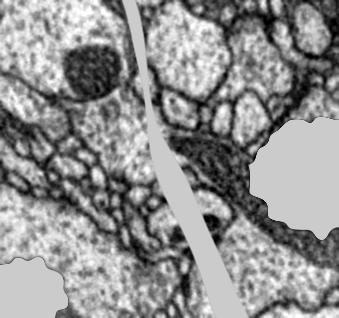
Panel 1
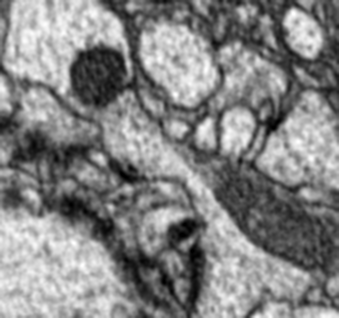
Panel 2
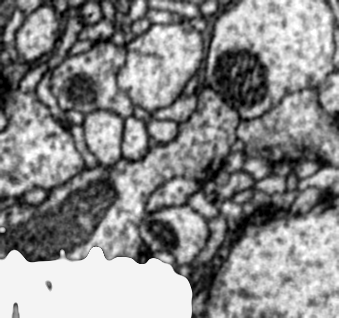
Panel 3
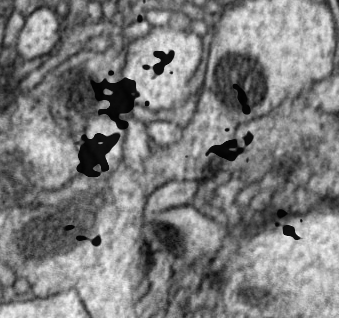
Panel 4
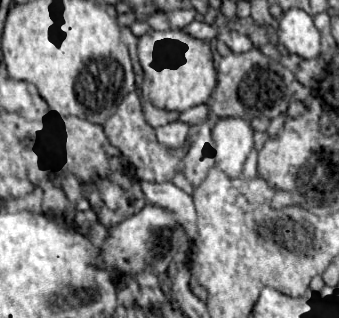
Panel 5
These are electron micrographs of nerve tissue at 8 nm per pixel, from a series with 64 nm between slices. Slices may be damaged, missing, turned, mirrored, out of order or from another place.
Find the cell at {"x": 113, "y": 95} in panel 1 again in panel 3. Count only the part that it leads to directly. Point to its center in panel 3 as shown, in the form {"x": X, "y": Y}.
{"x": 83, "y": 240}

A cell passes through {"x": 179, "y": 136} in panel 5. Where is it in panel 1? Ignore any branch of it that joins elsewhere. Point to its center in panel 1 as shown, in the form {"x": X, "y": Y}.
{"x": 183, "y": 113}

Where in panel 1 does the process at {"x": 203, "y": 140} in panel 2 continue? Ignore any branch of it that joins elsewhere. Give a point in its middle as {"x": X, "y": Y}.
{"x": 222, "y": 125}

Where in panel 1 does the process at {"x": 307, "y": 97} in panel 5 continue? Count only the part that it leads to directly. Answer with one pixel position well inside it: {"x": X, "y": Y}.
{"x": 257, "y": 65}

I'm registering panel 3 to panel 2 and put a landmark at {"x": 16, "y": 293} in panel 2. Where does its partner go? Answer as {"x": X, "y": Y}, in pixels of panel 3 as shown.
{"x": 322, "y": 293}

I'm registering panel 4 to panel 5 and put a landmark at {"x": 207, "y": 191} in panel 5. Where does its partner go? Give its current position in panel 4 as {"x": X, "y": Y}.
{"x": 131, "y": 191}

